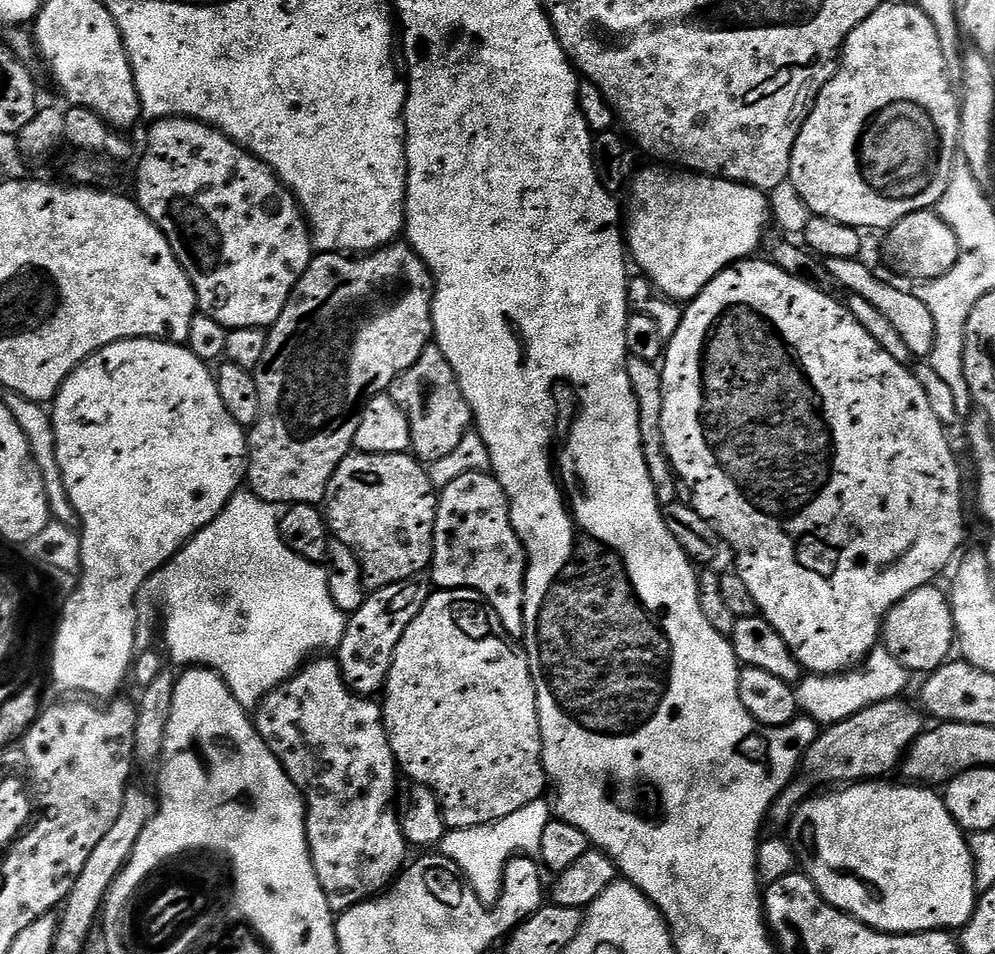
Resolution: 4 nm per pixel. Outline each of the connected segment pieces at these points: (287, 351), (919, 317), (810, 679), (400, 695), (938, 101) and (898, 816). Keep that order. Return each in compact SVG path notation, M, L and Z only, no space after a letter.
M393 242L387 244L384 248L378 248L374 252L367 254L341 254L338 252L322 252L313 255L312 260L308 264L308 269L302 274L300 281L294 286L294 290L290 294L290 298L286 302L286 306L282 310L282 314L278 318L278 322L274 322L270 331L268 332L268 341L266 342L266 354L262 354L262 362L254 369L254 375L258 382L258 398L262 401L262 410L258 414L258 422L248 432L248 475L246 477L246 484L251 491L255 492L261 500L265 500L273 506L291 506L294 504L314 504L319 505L321 501L328 495L328 483L334 474L334 470L338 470L338 466L346 459L353 451L356 435L358 434L358 422L362 422L362 410L370 403L375 396L387 393L393 382L400 377L406 370L410 370L410 366L414 366L414 362L418 362L418 358L422 354L422 350L429 347L430 341L433 339L434 333L432 330L432 294L434 285L432 283L432 275L430 270L424 265L424 259L417 254L414 249L404 242Z
M863 259L854 260L829 260L827 261L828 272L831 279L846 288L846 292L853 296L866 298L878 310L882 310L882 315L891 322L894 330L898 330L902 342L906 342L906 350L914 358L931 357L934 350L934 318L930 315L930 310L923 305L922 301L916 296L915 291L908 290L903 292L900 288L895 288L892 284L887 284L884 280L879 280L866 265Z
M884 647L873 648L863 664L851 672L841 672L838 676L805 675L795 685L796 707L803 715L816 721L817 725L837 724L846 718L854 718L862 710L878 702L886 702L903 697L904 687L908 684L910 673L903 668Z
M445 588L433 591L432 597L422 606L422 614L406 626L406 634L402 634L402 642L398 642L398 650L394 654L394 662L390 666L388 683L382 693L384 710L384 729L396 756L401 773L409 777L409 781L426 786L440 804L444 815L444 823L449 829L477 828L483 824L493 824L502 818L510 818L518 810L530 806L530 802L541 799L545 795L546 773L544 771L544 743L540 737L540 719L536 705L536 687L532 681L532 671L528 665L528 654L523 643L511 636L502 626L502 618L490 606L490 602L482 594L469 588Z
M882 2L855 30L848 35L842 49L842 59L839 61L832 81L818 94L815 106L808 113L806 122L794 142L794 150L790 158L788 180L802 194L802 202L814 216L834 218L834 222L842 222L851 228L867 230L867 228L882 228L889 230L900 219L918 211L935 209L937 202L946 194L946 186L950 186L950 174L954 170L960 147L960 110L961 101L957 89L952 89L950 69L942 54L942 42L938 42L938 34L934 31L934 22L926 18L926 14L915 3L888 4Z
M884 778L866 780L841 787L839 790L828 790L825 796L815 796L797 809L792 816L786 831L792 835L791 847L794 849L799 867L803 875L809 876L816 889L822 894L827 904L832 904L840 912L853 916L862 921L867 928L875 928L878 932L903 934L906 932L942 932L945 930L959 930L970 922L976 909L978 893L976 890L976 875L974 874L974 858L970 854L968 836L962 831L950 810L944 805L943 795L928 786L917 786L911 782L887 784Z

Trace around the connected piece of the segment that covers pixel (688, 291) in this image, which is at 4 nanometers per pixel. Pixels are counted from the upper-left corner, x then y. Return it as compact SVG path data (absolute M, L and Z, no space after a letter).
M668 166L652 167L656 168L644 168L630 180L632 209L626 212L626 248L634 264L636 259L640 267L637 269L648 277L661 296L673 302L691 302L718 273L755 253L752 251L763 242L764 231L770 228L768 198L749 184L735 184L733 180L719 180L716 176L673 170Z

